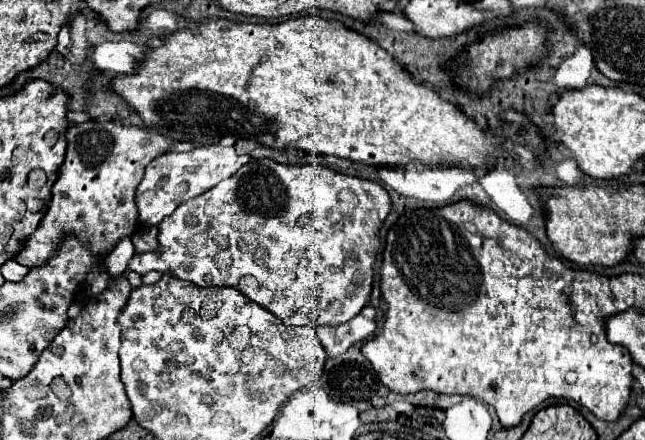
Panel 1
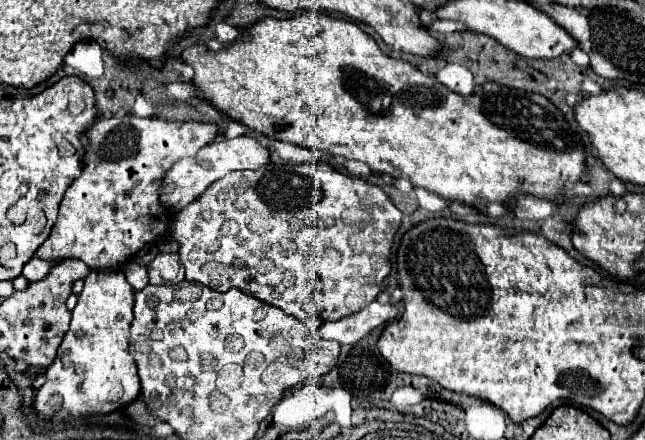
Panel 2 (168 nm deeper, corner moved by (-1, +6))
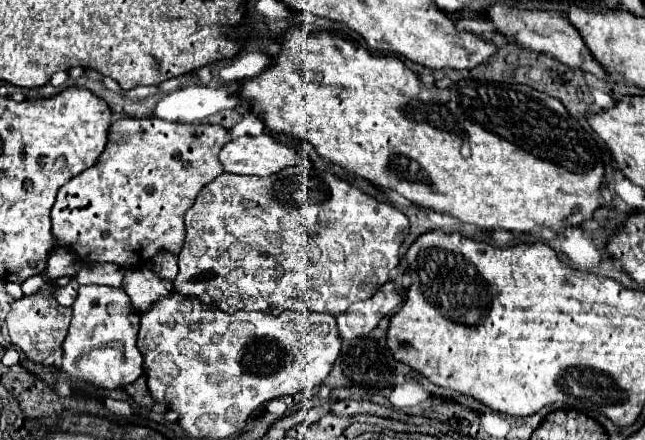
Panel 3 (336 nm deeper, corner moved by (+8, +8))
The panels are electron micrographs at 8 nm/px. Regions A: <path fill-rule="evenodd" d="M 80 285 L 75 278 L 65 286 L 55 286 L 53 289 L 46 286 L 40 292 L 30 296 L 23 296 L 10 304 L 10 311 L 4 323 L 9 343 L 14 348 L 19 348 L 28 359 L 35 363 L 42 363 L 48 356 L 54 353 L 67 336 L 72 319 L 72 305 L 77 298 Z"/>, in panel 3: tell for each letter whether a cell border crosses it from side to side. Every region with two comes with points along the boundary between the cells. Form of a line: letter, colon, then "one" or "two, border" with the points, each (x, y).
A: two, border (52, 289), (51, 294), (57, 301), (71, 307)

